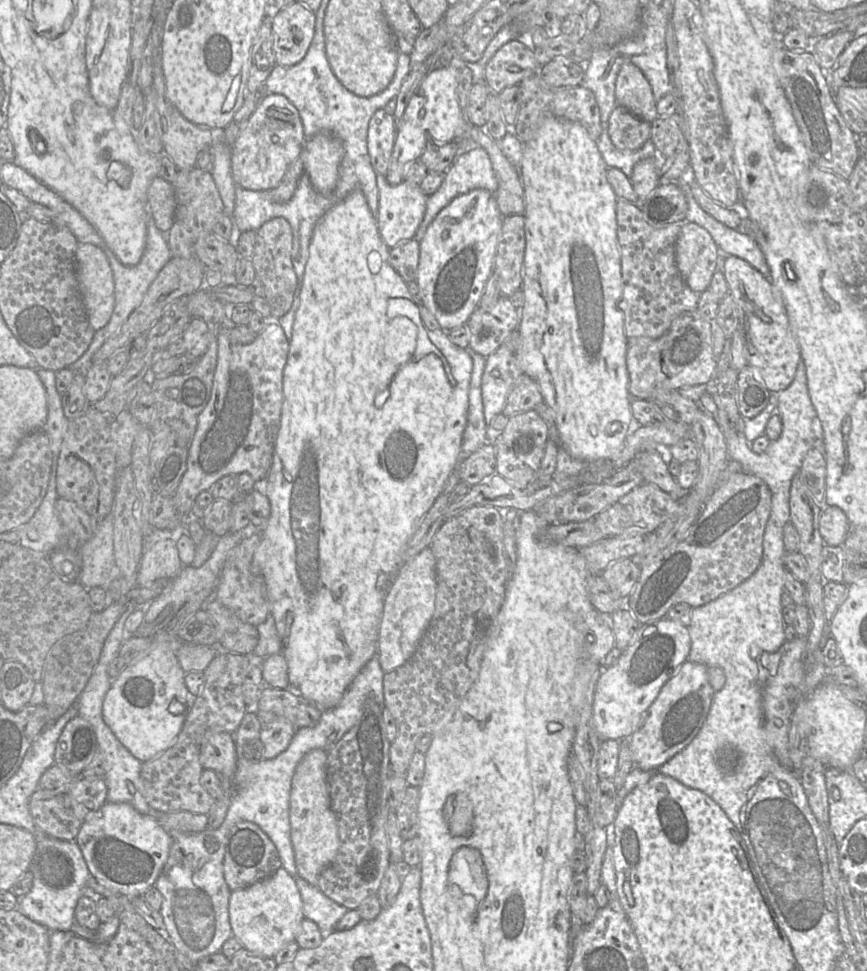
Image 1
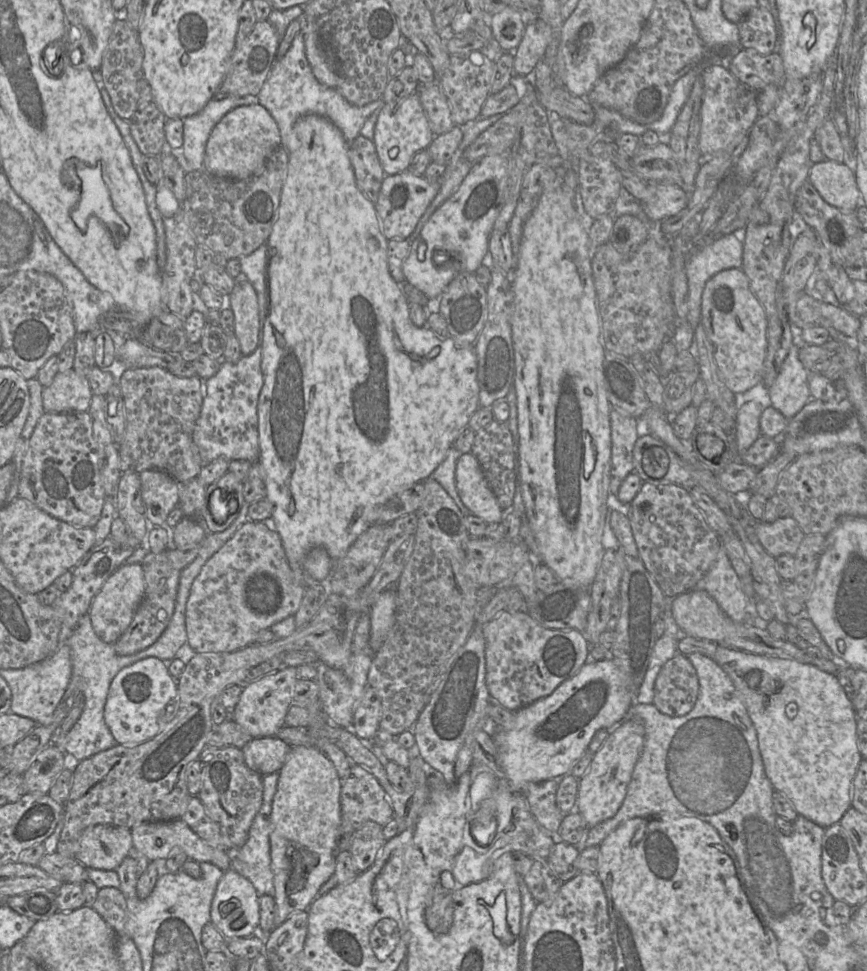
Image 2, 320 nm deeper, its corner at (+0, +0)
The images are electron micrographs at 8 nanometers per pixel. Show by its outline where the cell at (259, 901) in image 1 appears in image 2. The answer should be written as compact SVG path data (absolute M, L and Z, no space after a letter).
M232 868L224 871L212 900L210 918L225 939L248 937L260 930L259 895L253 884Z

